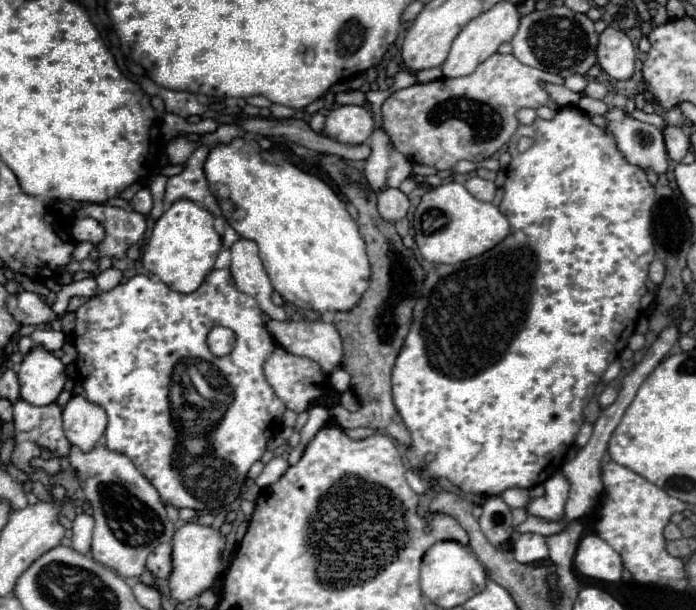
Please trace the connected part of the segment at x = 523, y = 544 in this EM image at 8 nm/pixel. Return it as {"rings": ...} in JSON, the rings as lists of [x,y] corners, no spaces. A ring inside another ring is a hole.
{"rings":[[[522,534],[514,546],[512,546],[514,558],[522,564],[538,562],[538,560],[548,560],[548,548],[546,540],[540,534]]]}

